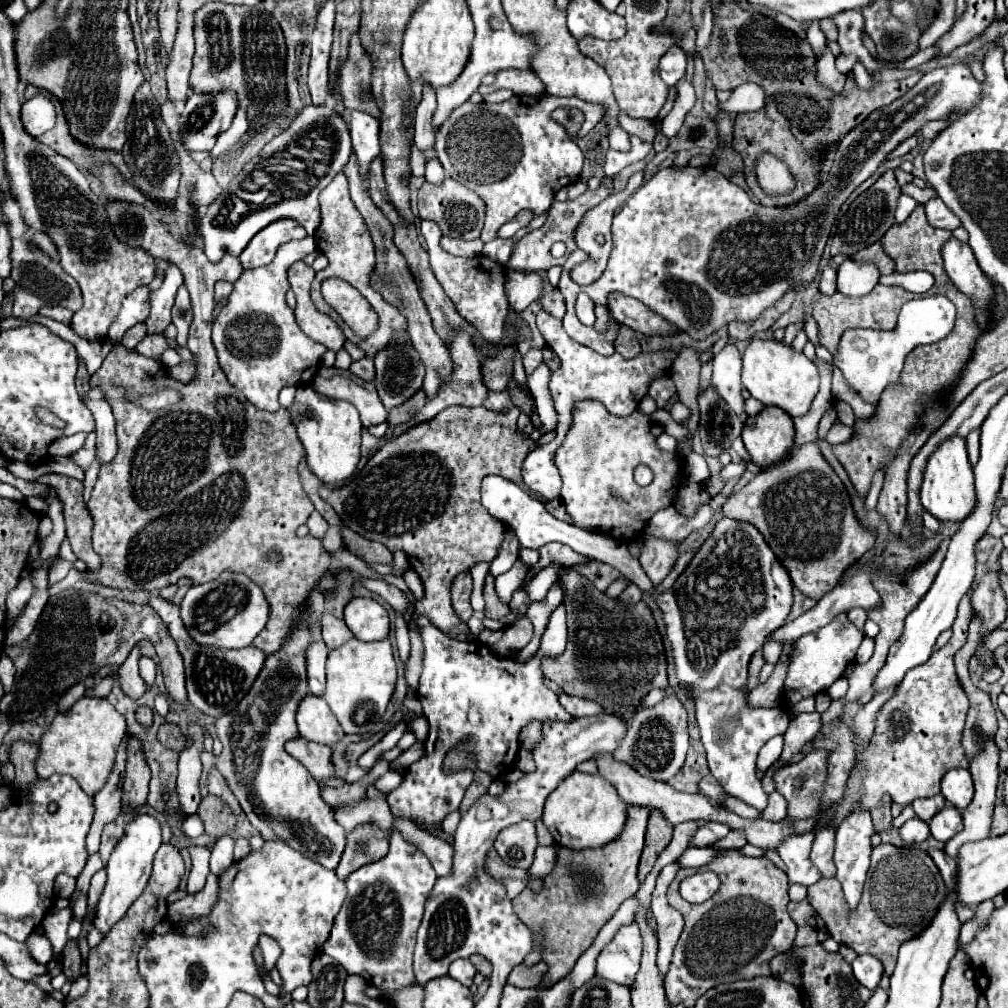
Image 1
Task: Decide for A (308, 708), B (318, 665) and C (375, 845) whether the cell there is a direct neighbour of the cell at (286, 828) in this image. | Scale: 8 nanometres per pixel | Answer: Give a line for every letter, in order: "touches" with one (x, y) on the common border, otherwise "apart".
A: touches (297, 710)
B: touches (305, 664)
C: touches (342, 851)

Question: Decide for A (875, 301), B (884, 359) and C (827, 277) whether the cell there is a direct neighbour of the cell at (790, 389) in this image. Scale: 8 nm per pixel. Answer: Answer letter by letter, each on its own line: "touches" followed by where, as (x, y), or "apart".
A: apart
B: apart
C: apart

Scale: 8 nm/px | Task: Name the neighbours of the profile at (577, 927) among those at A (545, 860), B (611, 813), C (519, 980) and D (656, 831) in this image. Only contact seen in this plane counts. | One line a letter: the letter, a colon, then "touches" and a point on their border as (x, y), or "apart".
A: touches (555, 862)
B: touches (599, 846)
C: touches (543, 974)
D: touches (643, 848)

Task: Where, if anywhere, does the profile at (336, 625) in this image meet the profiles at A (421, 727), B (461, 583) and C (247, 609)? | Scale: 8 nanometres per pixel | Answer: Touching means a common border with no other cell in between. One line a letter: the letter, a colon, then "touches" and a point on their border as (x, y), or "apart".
A: apart
B: apart
C: apart

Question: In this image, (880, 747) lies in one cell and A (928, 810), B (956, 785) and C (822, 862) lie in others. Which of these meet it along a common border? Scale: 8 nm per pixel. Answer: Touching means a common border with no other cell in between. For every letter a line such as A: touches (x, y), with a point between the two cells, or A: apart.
A: touches (923, 798)
B: touches (946, 772)
C: touches (825, 827)

